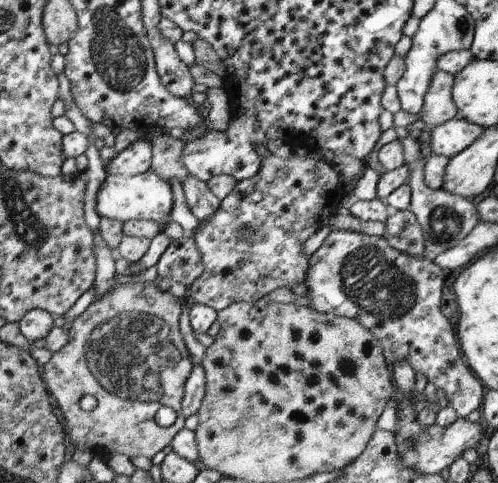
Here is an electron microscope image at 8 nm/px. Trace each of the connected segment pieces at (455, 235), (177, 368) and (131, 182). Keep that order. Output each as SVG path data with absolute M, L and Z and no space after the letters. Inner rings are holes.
M411 137L397 139L403 148L405 165L409 168L408 183L411 188L411 211L416 216L417 221L423 230L424 252L426 256L434 260L443 251L455 247L463 238L466 238L470 231L479 223L477 207L472 200L462 198L458 195L450 194L442 190L432 190L426 186L424 174L425 160L420 153L420 144Z
M158 276L152 282L138 281L135 283L122 283L118 284L111 291L103 294L100 298L95 299L78 317L73 320L72 327L69 331L69 341L64 348L52 355L51 360L45 364L44 374L42 375L43 381L48 386L50 394L54 394L64 423L62 424L66 430L72 431L73 439L77 442L76 448L91 448L95 455L99 455L105 462L112 456L112 454L126 454L132 456L146 456L152 457L160 450L164 450L168 444L171 444L172 439L184 428L185 416L181 415L182 412L182 396L186 394L187 380L191 376L192 360L190 360L190 353L184 340L182 340L182 333L179 327L179 318L182 312L182 304L176 296L172 295L170 291L160 290L158 283L162 278ZM162 406L170 406L174 412L179 416L176 421L169 427L162 427L154 421L154 414Z
M154 172L126 177L124 175L107 175L102 183L97 196L97 213L107 219L116 219L117 221L131 221L142 219L159 222L166 215L170 215L174 196L170 183L162 180Z

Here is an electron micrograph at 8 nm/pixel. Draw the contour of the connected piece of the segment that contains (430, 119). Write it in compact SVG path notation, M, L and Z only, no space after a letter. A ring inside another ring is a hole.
M437 68L433 72L419 112L419 118L426 124L437 127L458 116L457 108L451 95L453 80L454 75L446 71Z

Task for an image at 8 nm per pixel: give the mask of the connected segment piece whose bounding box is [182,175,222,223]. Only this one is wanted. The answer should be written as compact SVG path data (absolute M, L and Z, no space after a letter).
M188 175L182 186L187 204L200 222L206 222L220 208L222 201L210 192L205 182L195 176Z

